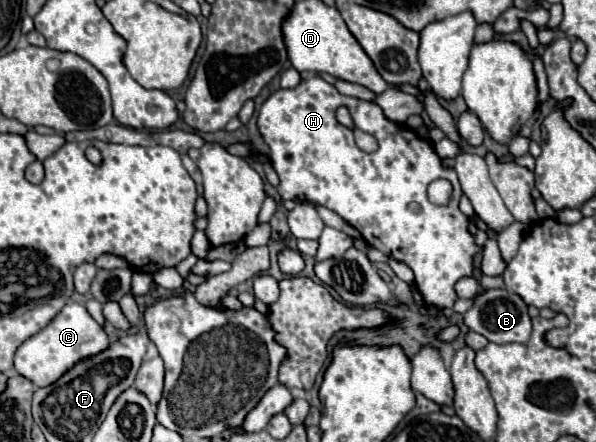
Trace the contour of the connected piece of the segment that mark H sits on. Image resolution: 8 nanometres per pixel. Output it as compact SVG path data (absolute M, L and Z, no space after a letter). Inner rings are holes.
M320 76L302 80L294 90L274 92L260 108L258 128L266 144L270 146L270 164L280 178L278 192L282 200L294 200L298 194L304 194L308 202L314 202L338 212L348 224L352 224L364 236L364 240L372 248L378 248L386 256L400 260L412 268L416 276L416 288L424 296L426 304L436 304L440 308L444 306L450 308L454 304L456 300L454 284L458 278L472 274L472 256L480 248L474 244L474 238L468 232L470 218L466 218L458 210L458 200L462 196L462 190L460 190L456 172L442 164L442 160L436 156L434 146L430 142L420 138L406 124L398 126L390 122L382 114L382 110L374 106L374 102L342 96L332 84L324 82ZM338 106L348 106L356 128L372 134L378 140L376 152L366 154L356 146L352 130L338 124L334 116ZM438 178L444 178L452 184L452 200L444 206L436 206L428 202L428 196L426 196L428 184Z

